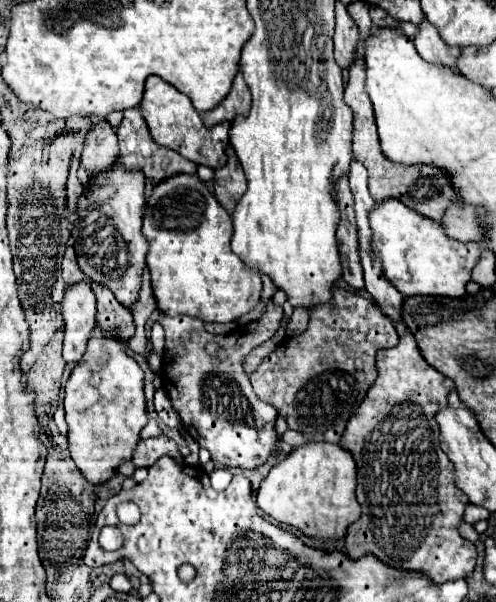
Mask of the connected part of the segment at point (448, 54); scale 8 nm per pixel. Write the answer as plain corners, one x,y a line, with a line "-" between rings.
423,19
419,23
419,31
415,33
413,43
417,47
417,53
425,61
443,63
443,65
447,65
451,69
457,69
455,63
457,63
457,57
459,57
461,49
459,47
445,45
445,41
441,41
441,35
437,33
437,29
427,19

